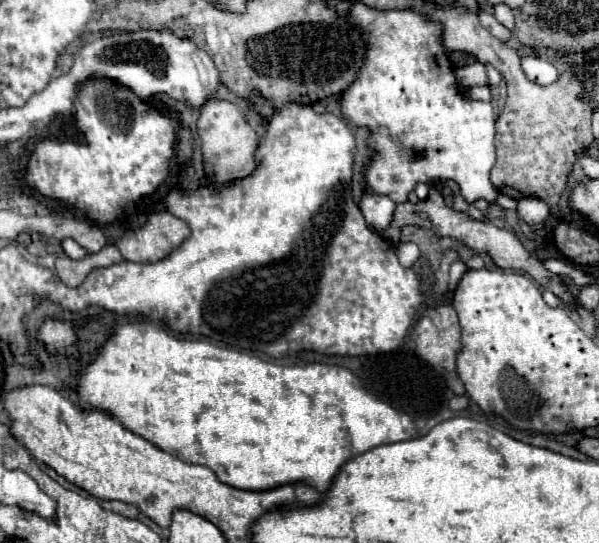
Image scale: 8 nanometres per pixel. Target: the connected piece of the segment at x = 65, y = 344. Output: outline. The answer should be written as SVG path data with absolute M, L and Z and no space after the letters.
M45 320L41 330L39 330L39 340L43 340L47 344L49 350L53 352L69 352L69 354L77 354L75 350L75 332L73 326L69 322L61 322L61 320Z

